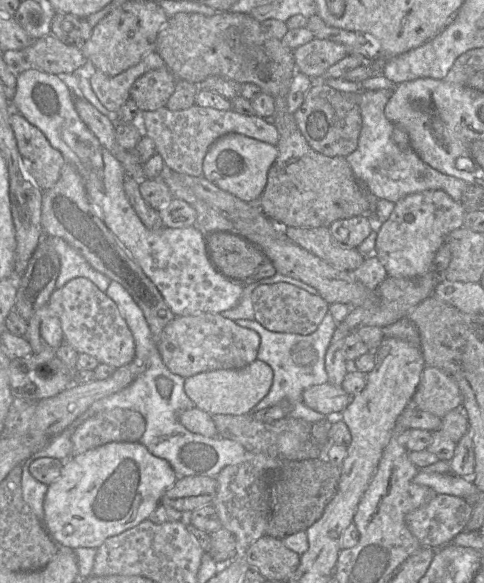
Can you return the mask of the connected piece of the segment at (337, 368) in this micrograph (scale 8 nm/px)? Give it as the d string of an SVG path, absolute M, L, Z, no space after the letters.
M344 322L338 323L325 355L325 369L328 375L327 382L336 386L342 386L346 375L346 359L343 355L342 346L344 339L351 332Z

